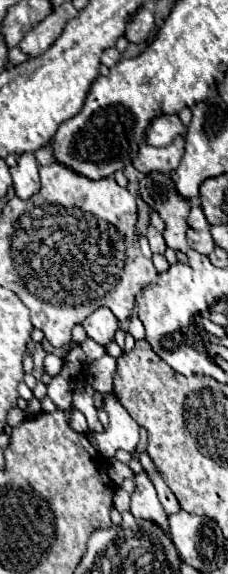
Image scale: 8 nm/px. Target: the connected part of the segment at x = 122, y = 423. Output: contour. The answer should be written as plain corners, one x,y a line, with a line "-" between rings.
114,397
104,399
104,407
110,415
110,423
106,427
106,433
97,434
89,438
94,447
98,447
100,455
104,458
113,458
118,449
124,449
128,453
136,451
136,445
140,441
140,427
138,423
128,415
128,411
118,403
110,401

